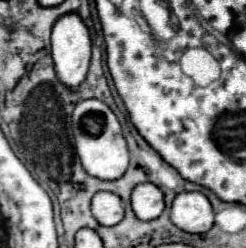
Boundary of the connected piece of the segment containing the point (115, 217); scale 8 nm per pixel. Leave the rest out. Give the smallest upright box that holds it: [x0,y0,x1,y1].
[91,192,123,226]

